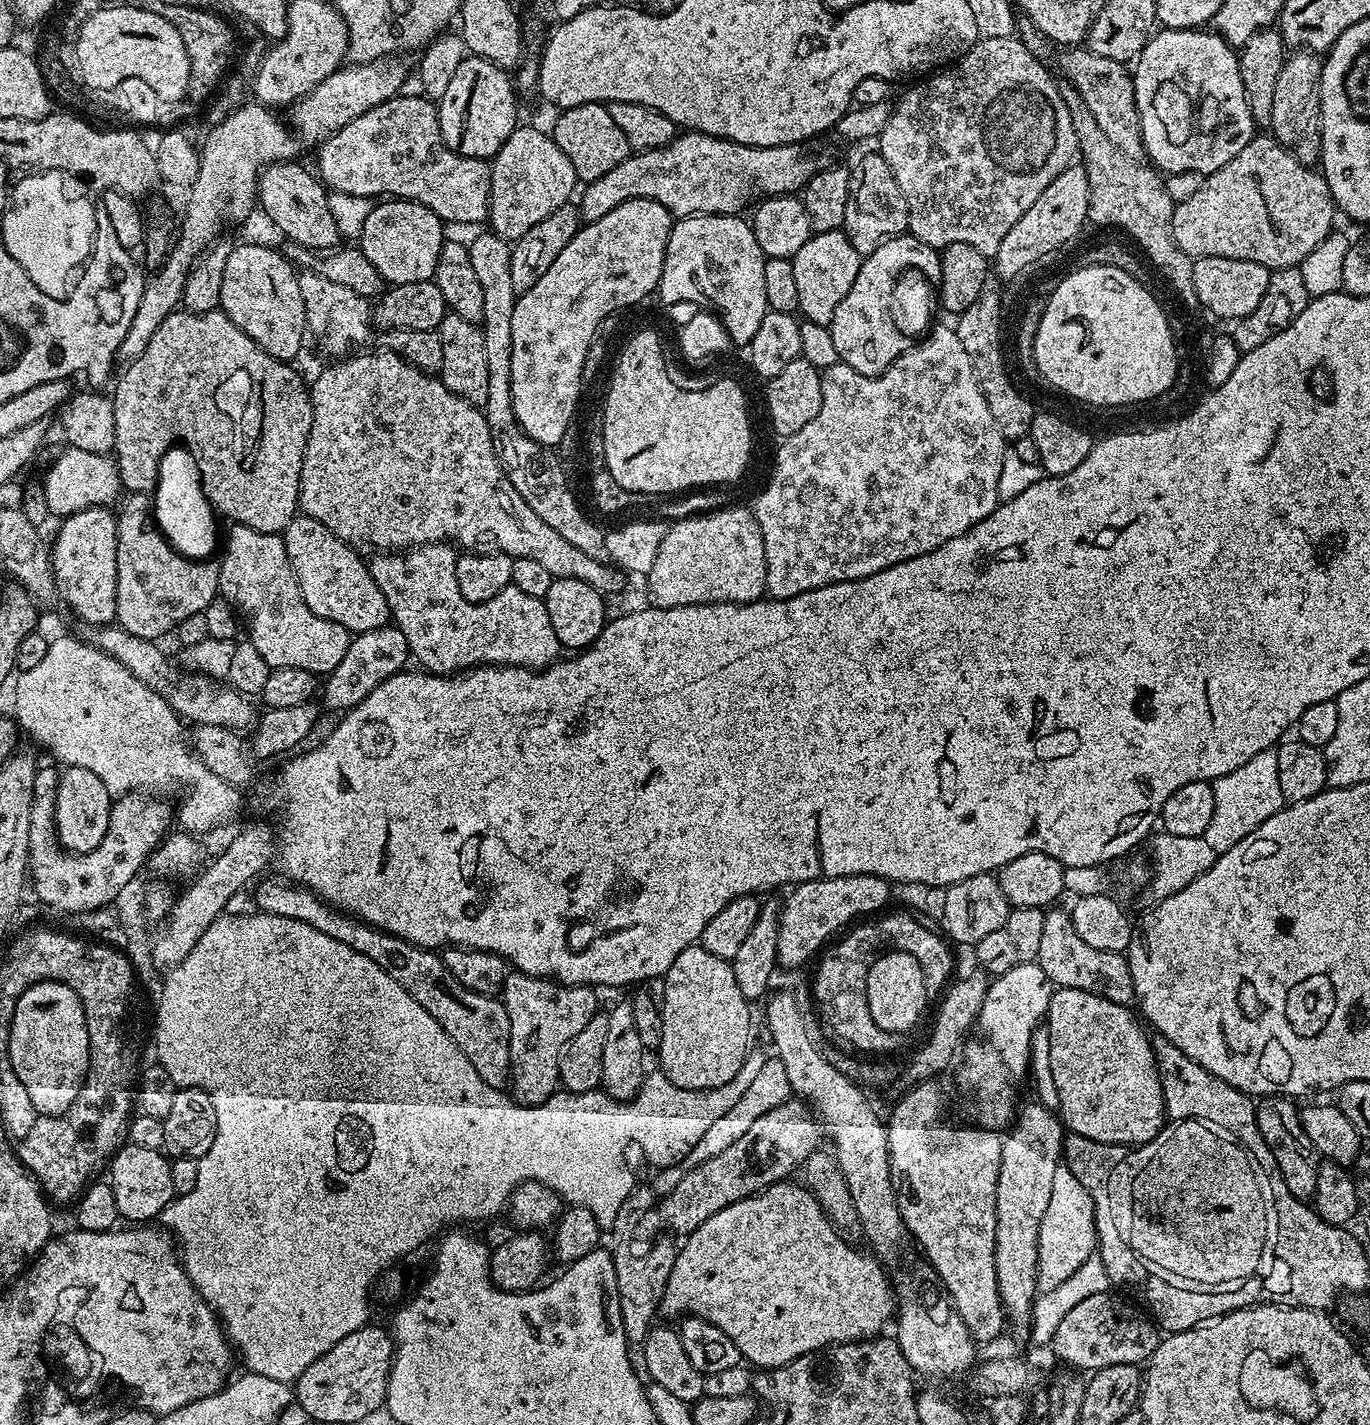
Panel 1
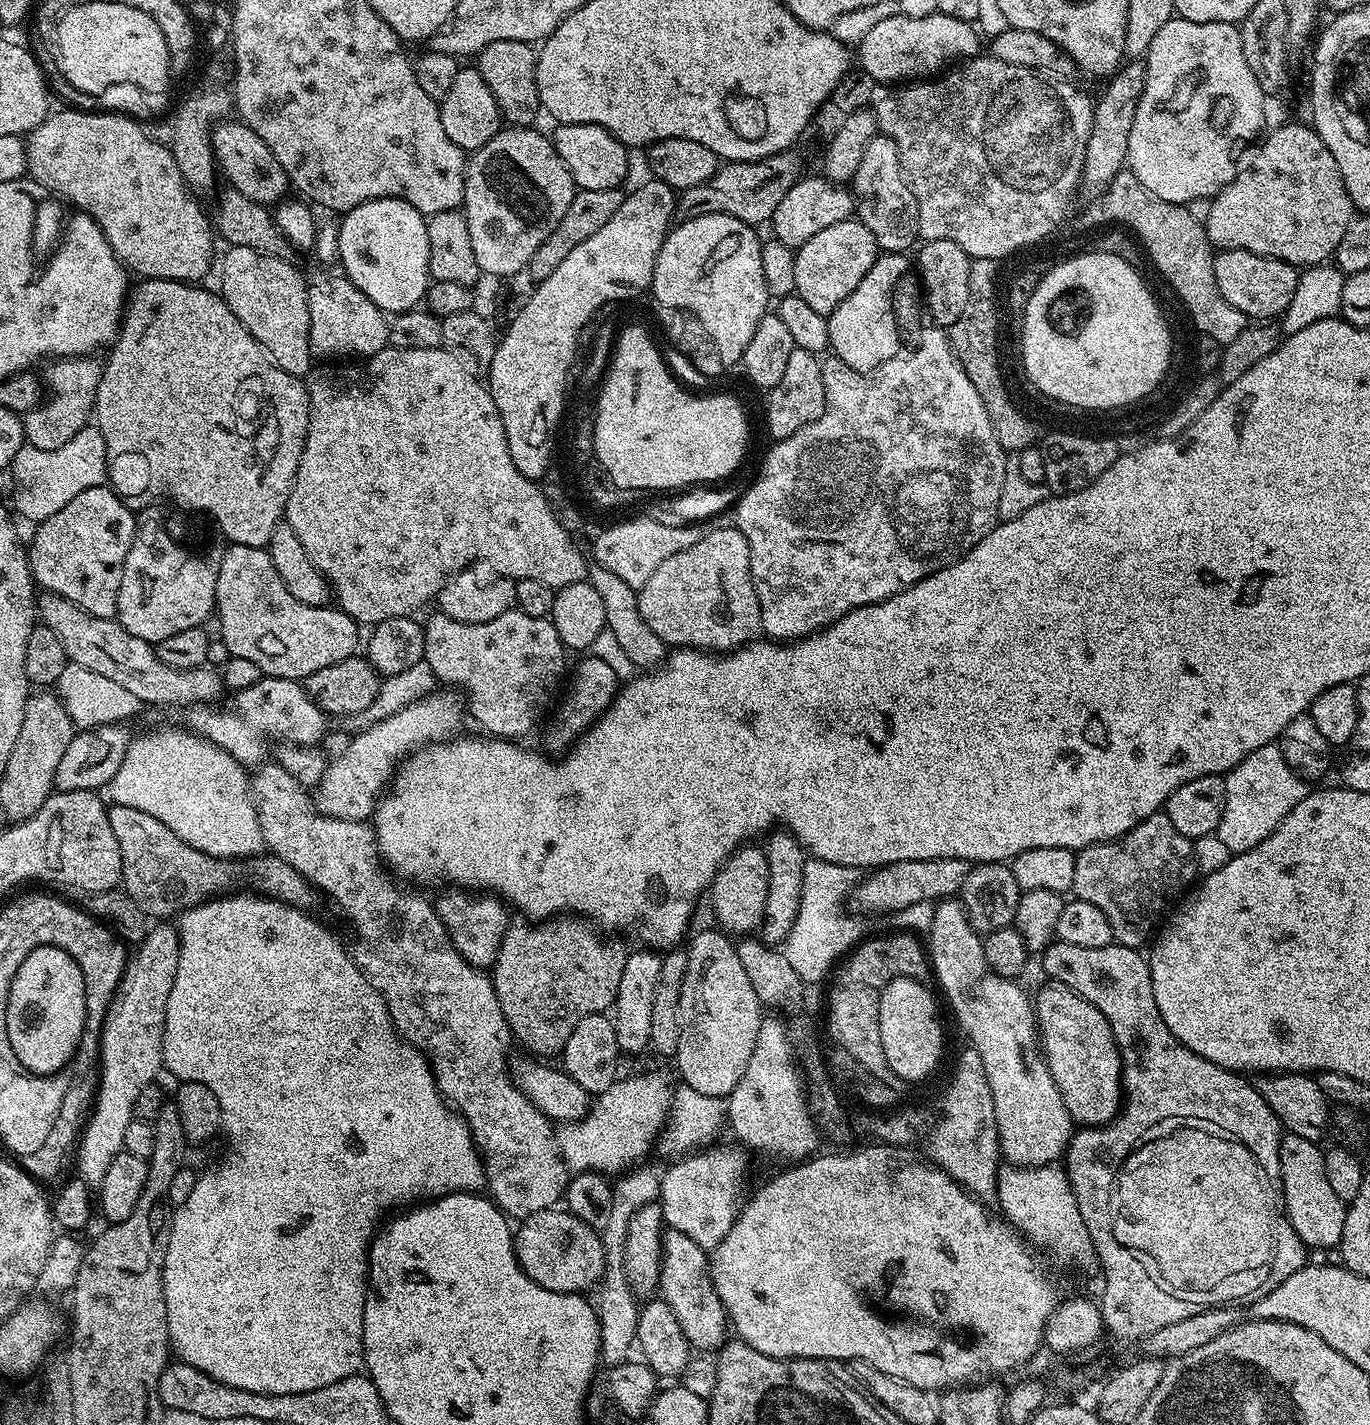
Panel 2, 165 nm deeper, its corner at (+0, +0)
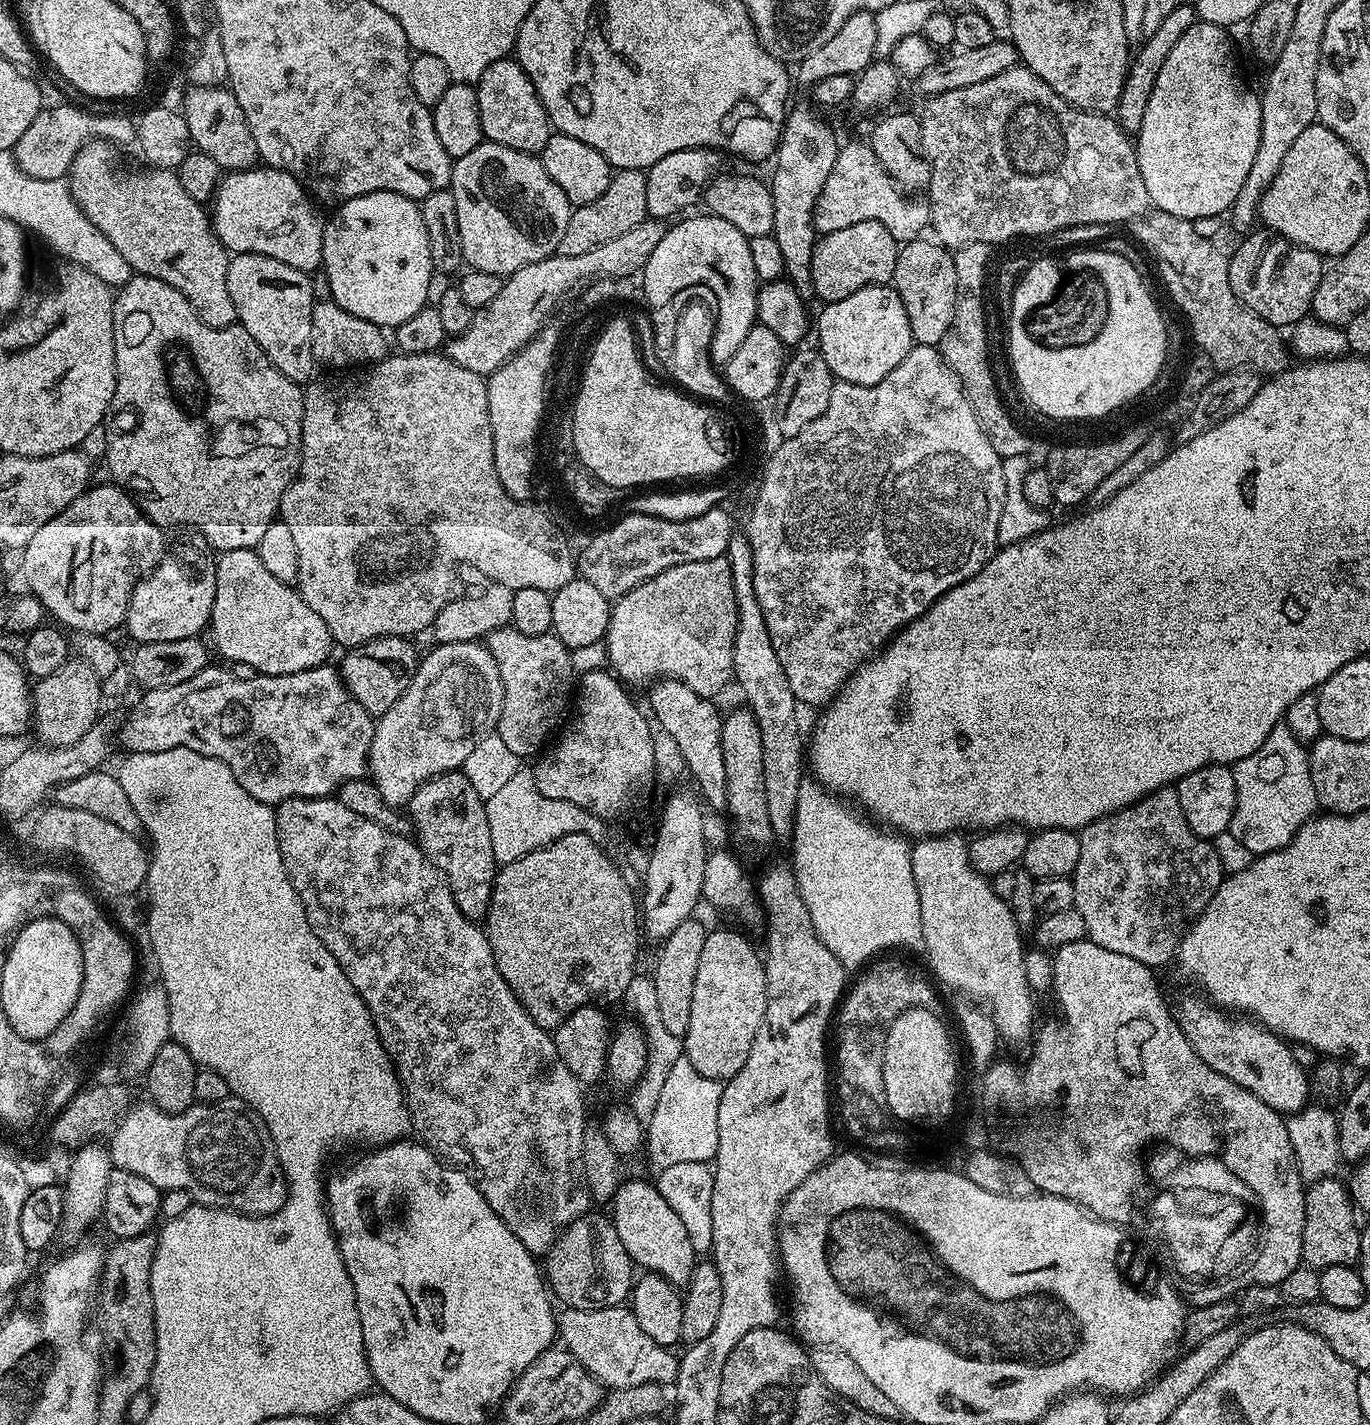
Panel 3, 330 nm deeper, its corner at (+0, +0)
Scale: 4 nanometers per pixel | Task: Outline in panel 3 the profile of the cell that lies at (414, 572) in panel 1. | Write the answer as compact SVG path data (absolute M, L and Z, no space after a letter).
M511 626L491 632L486 638L486 647L493 655L498 670L501 672L502 690L504 691L501 717L498 718L494 732L502 738L507 749L514 755L519 758L532 755L535 757L549 743L550 737L557 731L562 717L569 711L570 697L574 692L571 651L554 634L531 636L530 634L522 634Z

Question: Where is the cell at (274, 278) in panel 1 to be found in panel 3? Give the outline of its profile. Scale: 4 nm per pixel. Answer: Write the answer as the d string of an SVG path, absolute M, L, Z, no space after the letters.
M253 252L235 253L228 261L226 287L234 301L240 327L258 342L266 358L286 378L301 386L313 379L318 363L311 352L312 278L309 273L294 270L278 258Z

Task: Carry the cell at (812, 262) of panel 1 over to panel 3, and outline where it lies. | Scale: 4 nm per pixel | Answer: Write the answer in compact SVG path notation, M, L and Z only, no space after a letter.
M857 222L854 226L845 226L842 230L823 233L817 239L812 259L812 290L815 299L824 304L833 304L842 298L850 298L854 290L862 290L871 284L886 284L894 274L894 262L900 253L898 241L882 226L882 222Z

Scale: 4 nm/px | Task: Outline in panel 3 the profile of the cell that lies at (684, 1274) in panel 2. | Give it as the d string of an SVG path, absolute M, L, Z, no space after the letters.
M625 1179L616 1191L615 1198L610 1201L610 1219L618 1230L618 1238L622 1238L622 1246L626 1246L626 1254L630 1254L633 1265L644 1272L653 1272L677 1286L686 1286L694 1274L698 1263L698 1254L690 1244L690 1237L678 1214L674 1214L673 1207L662 1198L657 1185L644 1180Z

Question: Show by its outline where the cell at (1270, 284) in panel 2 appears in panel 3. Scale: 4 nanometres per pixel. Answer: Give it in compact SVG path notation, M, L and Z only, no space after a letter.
M1252 230L1228 256L1228 277L1236 297L1266 322L1284 330L1312 311L1314 290L1326 271L1325 261L1314 250L1303 248L1277 232Z

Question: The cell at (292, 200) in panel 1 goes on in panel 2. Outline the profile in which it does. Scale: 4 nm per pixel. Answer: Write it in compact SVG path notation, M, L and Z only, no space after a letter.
M236 118L217 123L212 129L212 145L223 179L225 176L227 183L246 194L246 198L265 206L276 206L289 195L286 170L278 166L278 158L270 154L270 146L266 146L266 142L262 142L262 138L258 138L258 134L254 134L247 124Z

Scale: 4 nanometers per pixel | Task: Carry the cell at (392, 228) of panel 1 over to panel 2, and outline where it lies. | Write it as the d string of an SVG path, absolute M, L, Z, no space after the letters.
M387 196L384 200L371 200L362 206L352 208L348 212L343 213L342 219L339 221L338 227L340 233L338 234L338 250L340 251L340 258L338 261L339 267L344 267L343 275L347 277L348 281L354 284L366 296L370 298L376 307L380 308L385 314L395 314L398 312L410 312L417 307L425 299L426 293L430 287L430 277L428 275L428 263L430 262L430 238L428 237L428 222L426 217L418 211L414 206L410 206L410 202L405 200L395 200Z

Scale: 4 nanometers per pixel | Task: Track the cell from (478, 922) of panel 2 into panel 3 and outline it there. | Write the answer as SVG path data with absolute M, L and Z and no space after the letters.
M463 771L443 773L434 776L421 785L420 789L410 798L406 805L411 827L416 828L414 839L419 844L424 857L434 865L448 884L450 894L454 894L454 902L458 902L458 910L466 914L466 918L480 922L488 915L492 887L496 881L498 865L494 858L494 846L490 843L490 822L484 809L486 800L479 796L470 784L470 779Z

